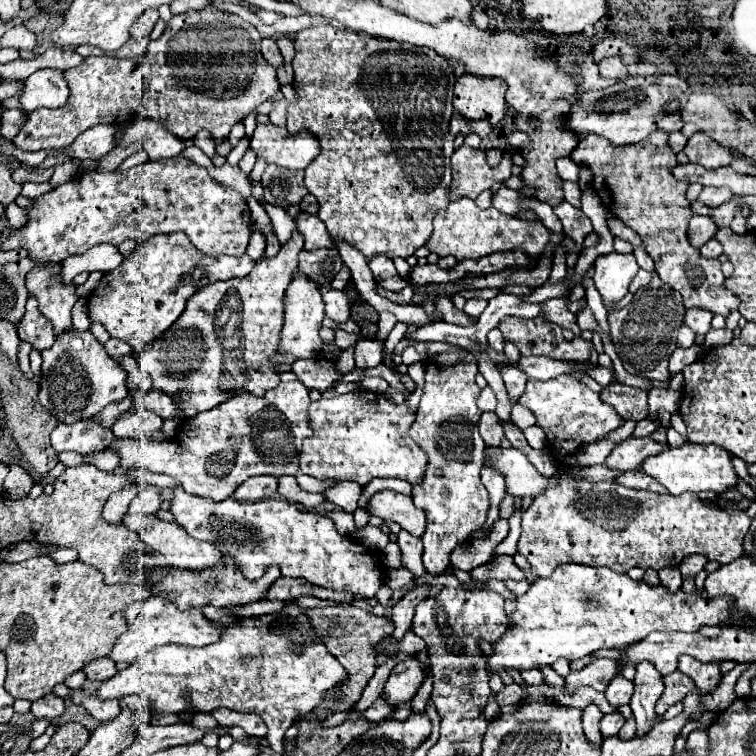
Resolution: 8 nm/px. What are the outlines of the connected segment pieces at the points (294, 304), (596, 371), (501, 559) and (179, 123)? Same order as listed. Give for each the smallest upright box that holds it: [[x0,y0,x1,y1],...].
[[278,270,324,358],[588,366,614,386],[472,556,526,582],[12,6,280,150]]

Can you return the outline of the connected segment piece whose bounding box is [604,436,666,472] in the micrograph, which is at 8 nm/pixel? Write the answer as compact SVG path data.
M650 436L646 438L628 438L614 446L610 456L606 458L604 466L610 470L626 472L626 470L638 470L642 460L646 456L652 456L654 452L662 452L666 446L656 444Z

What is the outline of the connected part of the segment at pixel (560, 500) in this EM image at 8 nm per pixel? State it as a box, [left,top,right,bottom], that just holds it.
[518,480,750,576]

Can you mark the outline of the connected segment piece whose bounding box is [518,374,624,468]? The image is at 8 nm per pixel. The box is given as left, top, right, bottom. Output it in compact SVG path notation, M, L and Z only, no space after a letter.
M556 376L552 380L528 380L526 390L518 398L518 402L530 408L536 414L536 424L546 432L548 448L560 458L560 468L576 468L574 454L582 444L594 442L614 428L618 428L624 420L618 412L600 400L596 392L584 386L574 376Z

